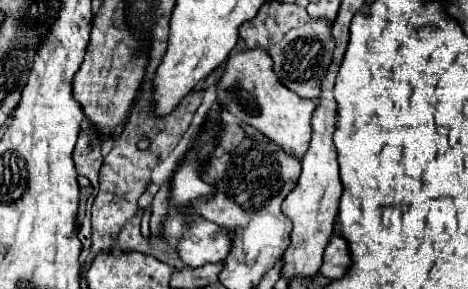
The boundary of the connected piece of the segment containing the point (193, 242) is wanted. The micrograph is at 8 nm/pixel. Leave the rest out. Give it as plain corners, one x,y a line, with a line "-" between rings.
194,218
190,226
184,226
182,242
178,242
178,254
190,268
222,262
228,250
230,238
226,236
226,232
204,218

